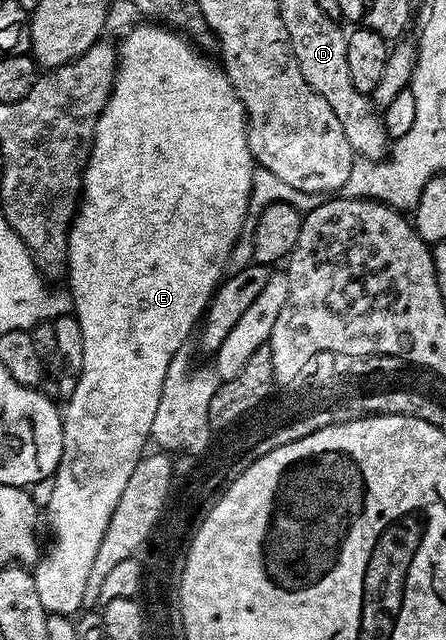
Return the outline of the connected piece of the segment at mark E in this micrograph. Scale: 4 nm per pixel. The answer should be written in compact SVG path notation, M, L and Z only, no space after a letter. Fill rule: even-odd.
M160 23L140 24L144 25L134 26L118 41L116 81L112 85L112 93L104 105L104 110L100 112L100 118L96 120L96 135L92 138L92 150L88 152L88 164L84 167L76 216L68 229L66 282L68 281L67 288L74 302L74 315L82 327L82 371L74 391L66 398L65 405L68 406L63 406L62 409L62 459L51 478L52 494L48 497L48 525L52 528L52 542L49 543L48 549L46 545L46 552L31 570L34 587L38 587L38 599L42 599L44 612L57 613L63 617L72 617L81 612L80 604L85 592L86 578L106 535L107 527L110 526L114 507L117 506L134 467L138 466L140 458L146 453L144 444L149 444L152 435L154 415L158 411L158 399L162 395L170 359L187 346L184 344L187 343L192 328L194 333L201 324L208 305L212 302L212 295L229 268L232 248L241 240L243 233L240 232L244 229L244 220L247 217L249 220L250 217L248 204L252 198L254 162L248 146L248 117L244 114L242 99L238 99L223 68L217 62L215 65L208 55L201 52L187 37Z

